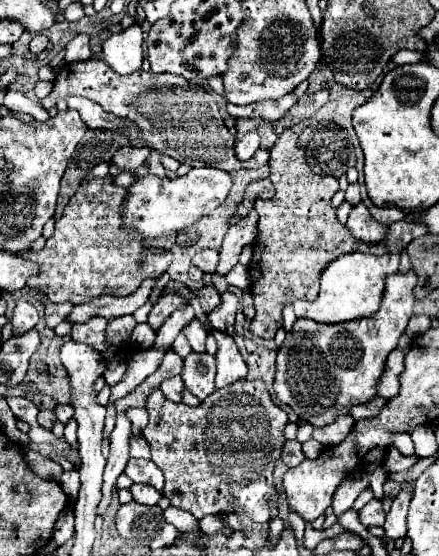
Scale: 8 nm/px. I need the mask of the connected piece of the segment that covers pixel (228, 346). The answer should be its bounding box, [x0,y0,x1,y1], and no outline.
[211,330,247,388]

